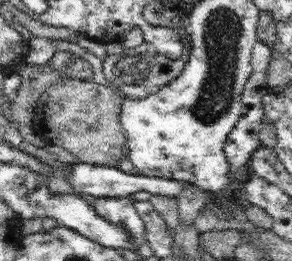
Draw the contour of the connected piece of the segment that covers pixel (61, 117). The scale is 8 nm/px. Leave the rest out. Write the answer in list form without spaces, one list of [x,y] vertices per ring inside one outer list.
[[[59,77],[37,100],[32,127],[47,146],[62,146],[74,154],[78,162],[116,167],[116,163],[125,158],[122,150],[126,146],[126,131],[122,128],[120,120],[120,106],[122,106],[123,99],[116,94],[117,91],[116,88],[97,84],[93,80]]]

